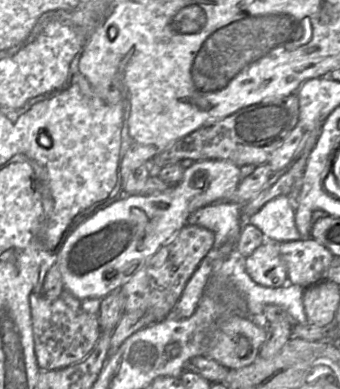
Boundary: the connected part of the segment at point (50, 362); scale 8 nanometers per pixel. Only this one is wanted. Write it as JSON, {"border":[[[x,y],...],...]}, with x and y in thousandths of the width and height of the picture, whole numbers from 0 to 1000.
{"border":[[[103,751],[88,756],[85,776],[100,900],[118,954],[200,943],[262,913],[297,859],[288,810],[218,799],[176,766],[144,771]]]}

